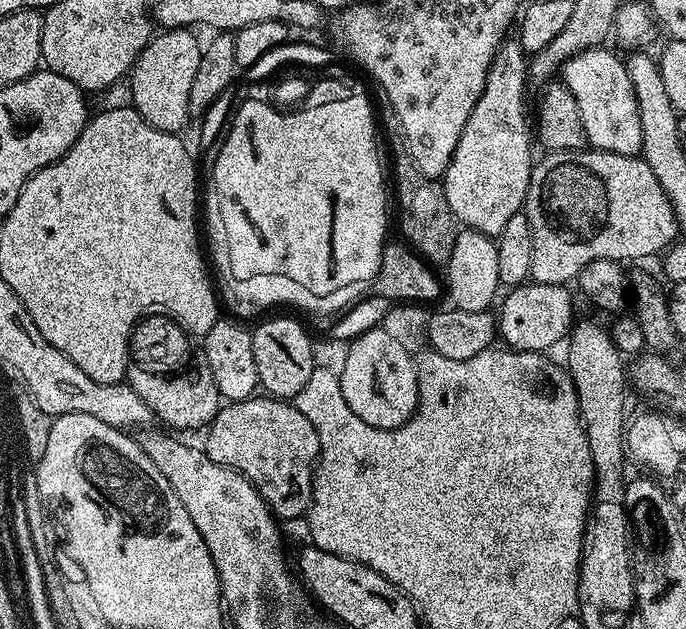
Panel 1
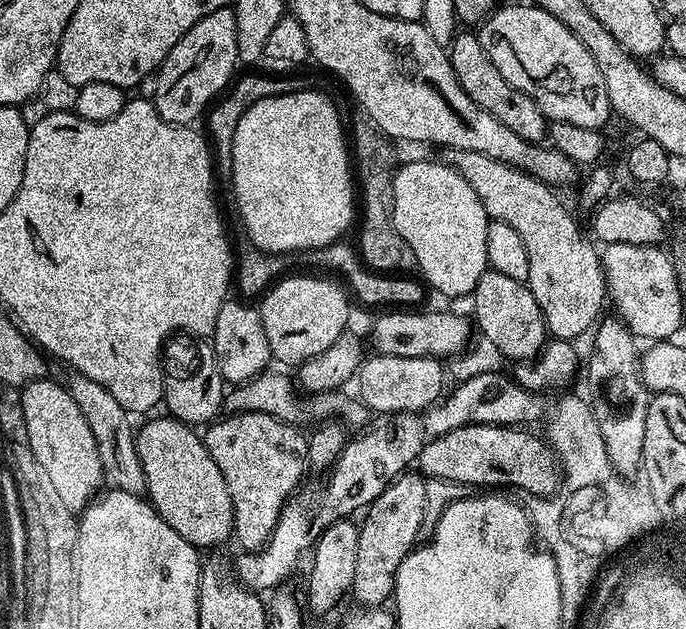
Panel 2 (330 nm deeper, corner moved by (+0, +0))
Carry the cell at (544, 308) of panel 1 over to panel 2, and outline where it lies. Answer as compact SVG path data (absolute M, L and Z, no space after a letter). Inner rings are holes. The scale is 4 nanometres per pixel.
M388 310L372 324L370 348L377 356L398 358L455 358L469 347L468 335L474 332L469 317L456 312L416 312L420 310ZM385 315L385 316L384 316ZM469 322L469 325L468 325Z

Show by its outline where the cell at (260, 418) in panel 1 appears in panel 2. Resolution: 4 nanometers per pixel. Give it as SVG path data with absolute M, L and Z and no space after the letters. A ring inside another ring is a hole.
M237 412L207 425L203 433L202 439L206 450L210 450L210 458L214 458L214 466L218 466L222 478L226 478L230 502L234 506L234 540L241 544L239 547L243 551L259 552L264 547L284 504L301 487L308 442L300 430L270 414Z

